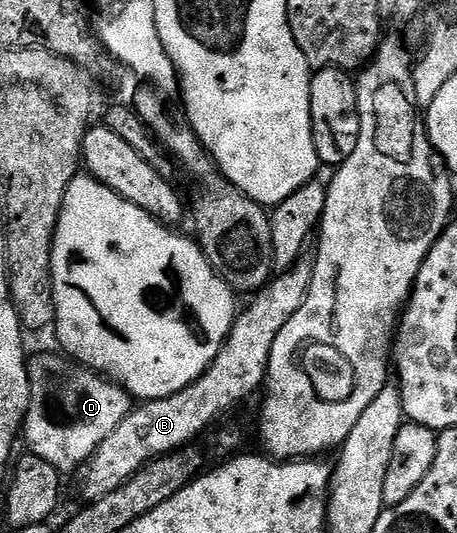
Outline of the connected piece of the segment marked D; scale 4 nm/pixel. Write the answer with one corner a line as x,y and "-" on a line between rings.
39,353
30,358
27,374
31,380
31,402
23,417
22,440
27,440
27,449
36,453
45,463
53,463
60,475
78,474
83,464
91,458
93,451
105,443
105,435
130,415
133,398
121,385
88,369
66,356
55,353

